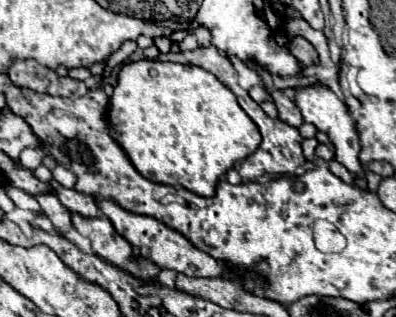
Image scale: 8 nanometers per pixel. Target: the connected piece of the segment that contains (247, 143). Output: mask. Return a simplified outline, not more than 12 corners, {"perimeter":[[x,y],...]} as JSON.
{"perimeter":[[122,66],[110,124],[148,180],[210,198],[262,142],[204,68]]}

